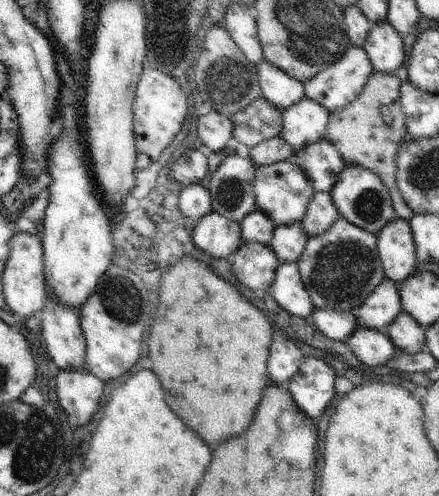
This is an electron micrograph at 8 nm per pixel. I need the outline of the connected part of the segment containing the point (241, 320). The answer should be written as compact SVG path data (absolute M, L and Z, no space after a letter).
M192 256L182 258L174 264L160 282L160 302L156 308L156 320L152 326L148 354L154 360L154 372L162 382L164 400L170 410L184 420L204 442L220 444L228 438L240 436L252 422L258 404L262 400L264 388L268 386L266 360L272 344L272 324L270 320L252 306L240 292L218 278L208 266L196 262Z

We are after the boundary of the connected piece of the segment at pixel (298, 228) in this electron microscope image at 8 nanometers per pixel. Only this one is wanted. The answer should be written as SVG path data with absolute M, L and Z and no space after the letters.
M302 222L290 226L275 227L271 242L272 250L281 263L297 262L306 246L308 234L302 228Z

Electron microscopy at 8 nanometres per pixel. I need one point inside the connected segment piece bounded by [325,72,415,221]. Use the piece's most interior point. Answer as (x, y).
(368, 132)

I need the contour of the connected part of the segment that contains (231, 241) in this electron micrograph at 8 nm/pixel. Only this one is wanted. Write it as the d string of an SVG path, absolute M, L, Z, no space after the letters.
M214 211L197 221L192 231L192 242L209 258L231 258L242 246L240 223L224 218Z

